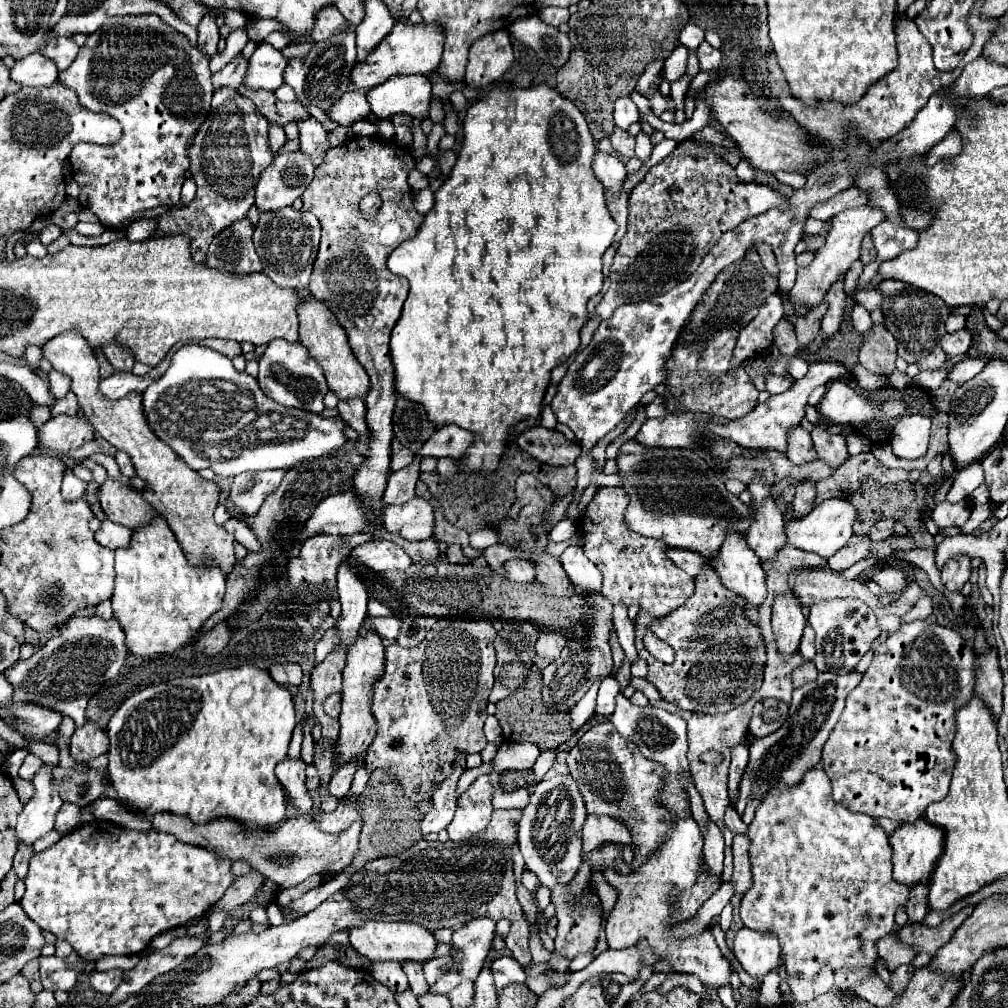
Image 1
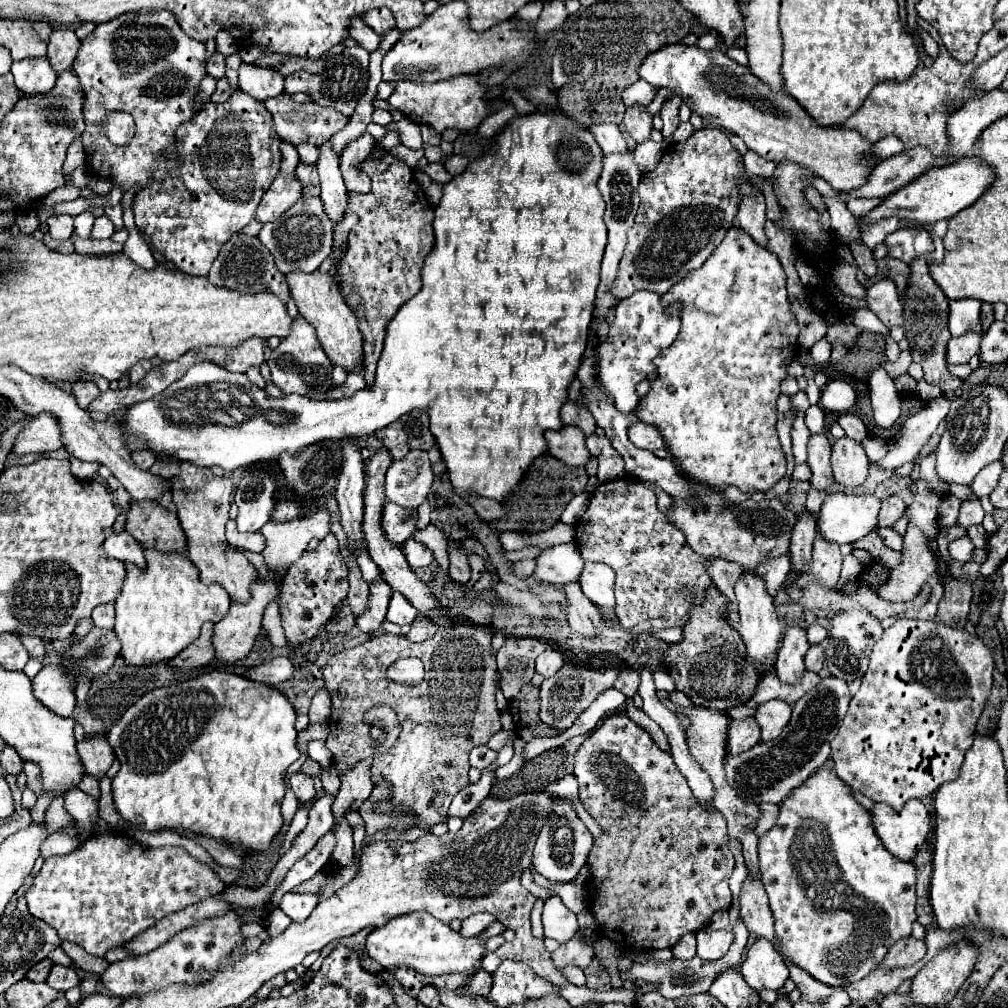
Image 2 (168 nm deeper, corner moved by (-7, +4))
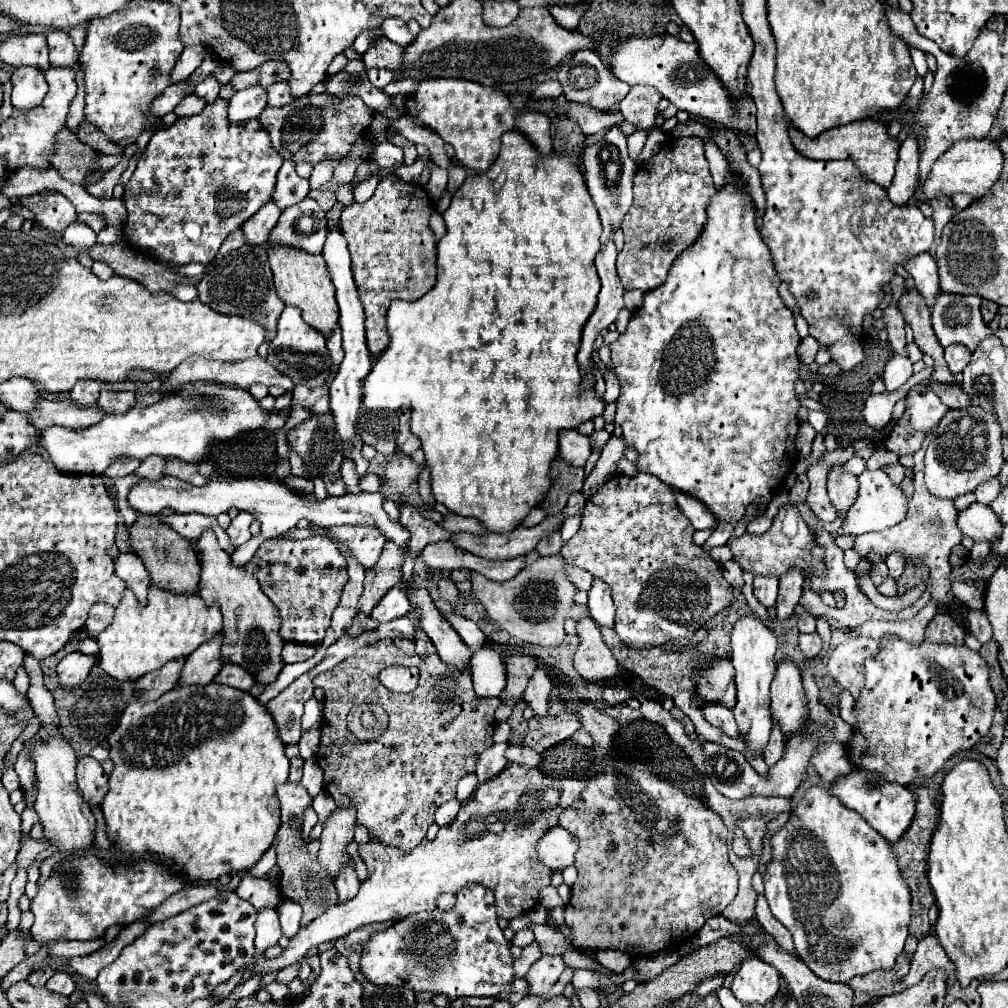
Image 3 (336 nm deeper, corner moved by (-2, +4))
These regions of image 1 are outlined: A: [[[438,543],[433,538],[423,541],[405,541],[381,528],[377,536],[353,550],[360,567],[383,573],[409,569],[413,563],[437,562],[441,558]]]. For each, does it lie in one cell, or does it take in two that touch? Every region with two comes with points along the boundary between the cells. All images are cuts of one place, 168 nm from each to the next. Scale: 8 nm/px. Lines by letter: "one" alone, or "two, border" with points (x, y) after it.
A: two, border (376, 536), (393, 540), (406, 552), (413, 562)

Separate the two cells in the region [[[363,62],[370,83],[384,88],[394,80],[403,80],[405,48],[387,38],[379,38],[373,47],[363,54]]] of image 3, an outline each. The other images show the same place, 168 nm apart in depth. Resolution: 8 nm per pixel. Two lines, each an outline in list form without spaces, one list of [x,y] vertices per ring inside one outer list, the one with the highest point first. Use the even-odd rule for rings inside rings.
[[[379,38],[370,50],[363,54],[366,69],[385,68],[394,72],[394,80],[403,80],[403,64],[405,62],[405,48],[387,38]]]
[[[371,68],[367,70],[368,80],[375,87],[384,88],[394,81],[394,72],[385,68]]]

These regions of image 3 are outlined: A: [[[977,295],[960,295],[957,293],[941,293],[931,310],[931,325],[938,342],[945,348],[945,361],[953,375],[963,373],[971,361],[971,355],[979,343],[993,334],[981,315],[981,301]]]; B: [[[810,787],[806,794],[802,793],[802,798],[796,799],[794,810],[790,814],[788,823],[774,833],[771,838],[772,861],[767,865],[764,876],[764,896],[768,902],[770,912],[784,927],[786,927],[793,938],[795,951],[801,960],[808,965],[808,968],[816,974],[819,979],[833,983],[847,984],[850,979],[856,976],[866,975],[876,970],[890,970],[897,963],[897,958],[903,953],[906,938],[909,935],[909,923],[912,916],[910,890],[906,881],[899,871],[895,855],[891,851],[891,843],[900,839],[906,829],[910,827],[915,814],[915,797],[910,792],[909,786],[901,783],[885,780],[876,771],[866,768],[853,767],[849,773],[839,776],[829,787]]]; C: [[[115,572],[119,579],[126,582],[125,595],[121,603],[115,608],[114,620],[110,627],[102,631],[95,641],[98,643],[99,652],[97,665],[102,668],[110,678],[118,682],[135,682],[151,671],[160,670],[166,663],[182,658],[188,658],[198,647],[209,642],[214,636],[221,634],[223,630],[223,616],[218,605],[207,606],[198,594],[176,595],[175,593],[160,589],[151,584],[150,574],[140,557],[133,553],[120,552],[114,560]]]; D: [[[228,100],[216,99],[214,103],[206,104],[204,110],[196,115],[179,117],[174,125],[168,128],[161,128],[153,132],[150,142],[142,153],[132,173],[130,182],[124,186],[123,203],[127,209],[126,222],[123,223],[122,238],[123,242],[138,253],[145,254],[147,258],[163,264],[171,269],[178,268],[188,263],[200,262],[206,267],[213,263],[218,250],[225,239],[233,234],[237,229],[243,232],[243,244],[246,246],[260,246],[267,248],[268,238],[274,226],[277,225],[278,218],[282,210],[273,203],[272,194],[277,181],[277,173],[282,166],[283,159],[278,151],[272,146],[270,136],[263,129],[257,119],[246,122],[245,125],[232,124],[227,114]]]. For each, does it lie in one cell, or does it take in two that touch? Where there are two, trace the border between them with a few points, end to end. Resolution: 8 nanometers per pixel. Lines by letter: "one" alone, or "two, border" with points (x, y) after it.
A: two, border (945, 348), (949, 345), (957, 344), (963, 345), (971, 352)
B: two, border (828, 787), (837, 798), (857, 812), (871, 828), (881, 834), (890, 844)
C: two, border (151, 584), (148, 602), (144, 605), (140, 605), (133, 593), (126, 588)
D: two, border (271, 200), (250, 216), (241, 225), (241, 228)

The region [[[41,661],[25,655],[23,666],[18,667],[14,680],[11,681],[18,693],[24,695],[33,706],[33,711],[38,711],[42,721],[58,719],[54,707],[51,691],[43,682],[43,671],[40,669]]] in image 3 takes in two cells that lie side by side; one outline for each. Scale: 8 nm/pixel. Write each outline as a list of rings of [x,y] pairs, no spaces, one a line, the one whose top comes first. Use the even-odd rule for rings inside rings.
[[[29,655],[24,657],[23,666],[29,672],[31,680],[29,691],[26,692],[25,696],[32,704],[33,711],[38,711],[40,719],[50,721],[50,719],[58,719],[58,715],[56,715],[52,693],[44,685],[40,663],[41,661],[33,659]]]
[[[20,666],[17,669],[16,676],[14,680],[11,681],[18,693],[20,695],[26,695],[26,692],[29,691],[29,687],[31,684],[29,672],[25,669],[24,666]]]

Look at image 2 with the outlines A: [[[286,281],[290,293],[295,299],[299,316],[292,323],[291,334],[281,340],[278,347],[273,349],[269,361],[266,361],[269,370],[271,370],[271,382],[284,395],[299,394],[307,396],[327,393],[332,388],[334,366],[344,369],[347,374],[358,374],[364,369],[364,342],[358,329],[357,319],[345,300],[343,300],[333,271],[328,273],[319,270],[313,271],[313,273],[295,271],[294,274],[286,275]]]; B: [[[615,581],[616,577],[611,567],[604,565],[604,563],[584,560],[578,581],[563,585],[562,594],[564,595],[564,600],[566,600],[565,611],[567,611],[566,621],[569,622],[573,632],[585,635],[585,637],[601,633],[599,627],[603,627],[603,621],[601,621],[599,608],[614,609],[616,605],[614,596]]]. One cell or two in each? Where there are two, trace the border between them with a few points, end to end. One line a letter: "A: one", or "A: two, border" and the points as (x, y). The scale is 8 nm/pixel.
A: two, border (299, 316), (302, 316), (313, 327), (320, 347), (333, 366)
B: two, border (578, 581), (582, 592), (598, 608)

